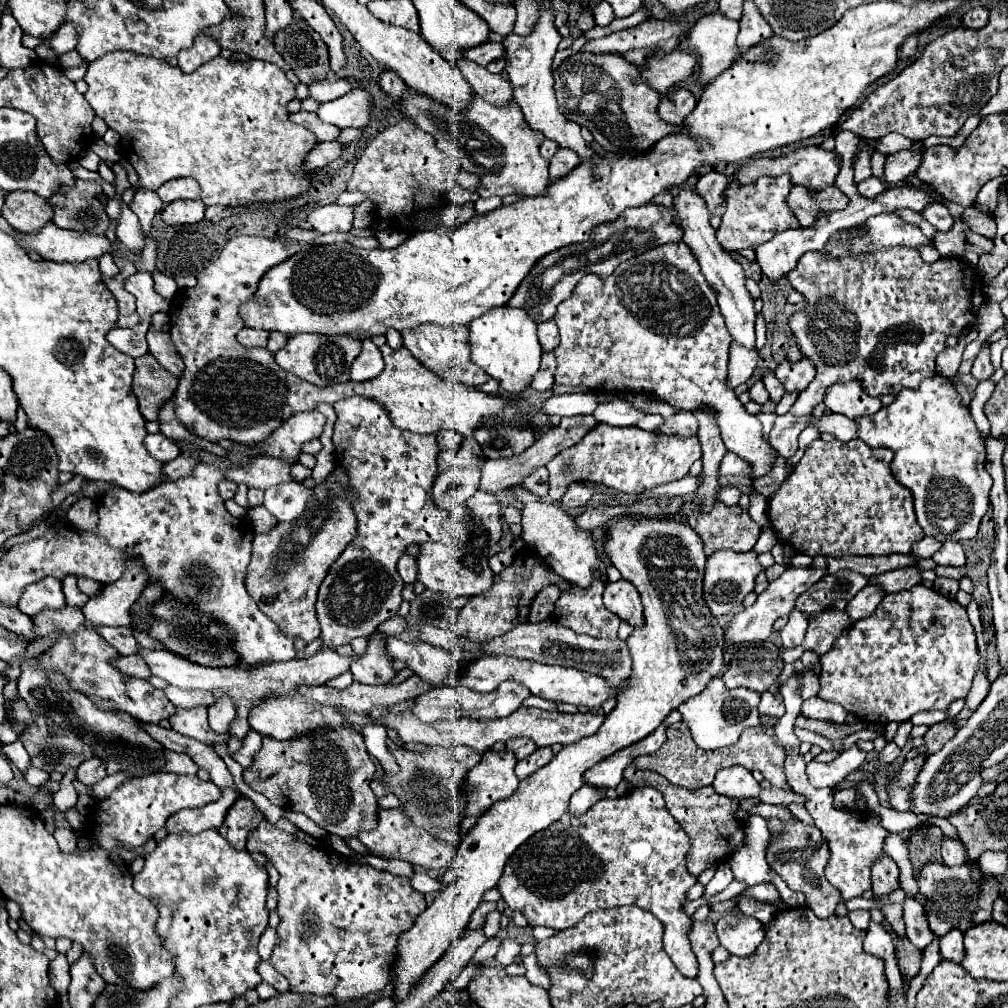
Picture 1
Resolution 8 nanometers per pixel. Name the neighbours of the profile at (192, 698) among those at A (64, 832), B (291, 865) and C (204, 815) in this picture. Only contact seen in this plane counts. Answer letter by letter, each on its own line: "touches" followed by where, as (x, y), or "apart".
A: apart
B: apart
C: apart

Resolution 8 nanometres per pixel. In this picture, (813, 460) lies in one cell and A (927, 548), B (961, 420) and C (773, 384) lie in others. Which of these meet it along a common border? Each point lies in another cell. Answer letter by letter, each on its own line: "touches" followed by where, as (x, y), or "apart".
A: touches (914, 542)
B: touches (896, 479)
C: apart

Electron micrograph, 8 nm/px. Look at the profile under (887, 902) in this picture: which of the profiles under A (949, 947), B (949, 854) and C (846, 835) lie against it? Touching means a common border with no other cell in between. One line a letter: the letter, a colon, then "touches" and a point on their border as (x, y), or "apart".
A: apart
B: apart
C: touches (852, 897)

